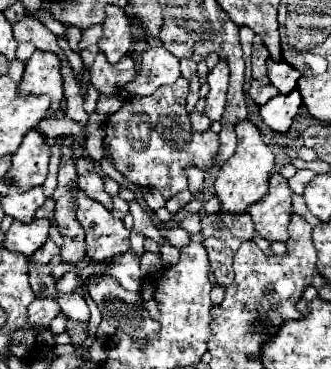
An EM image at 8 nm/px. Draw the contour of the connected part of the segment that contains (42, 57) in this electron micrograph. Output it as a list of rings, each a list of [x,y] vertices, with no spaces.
[[[35,51],[31,59],[25,61],[25,73],[19,83],[19,93],[45,93],[51,99],[51,111],[59,109],[59,101],[63,99],[63,77],[61,63],[55,53]]]

